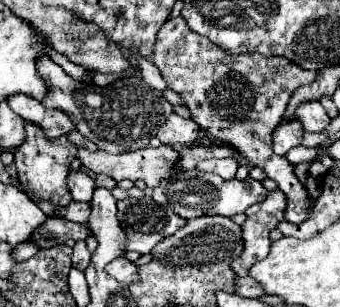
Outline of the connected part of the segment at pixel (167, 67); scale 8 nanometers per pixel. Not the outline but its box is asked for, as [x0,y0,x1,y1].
[151,17,317,223]

